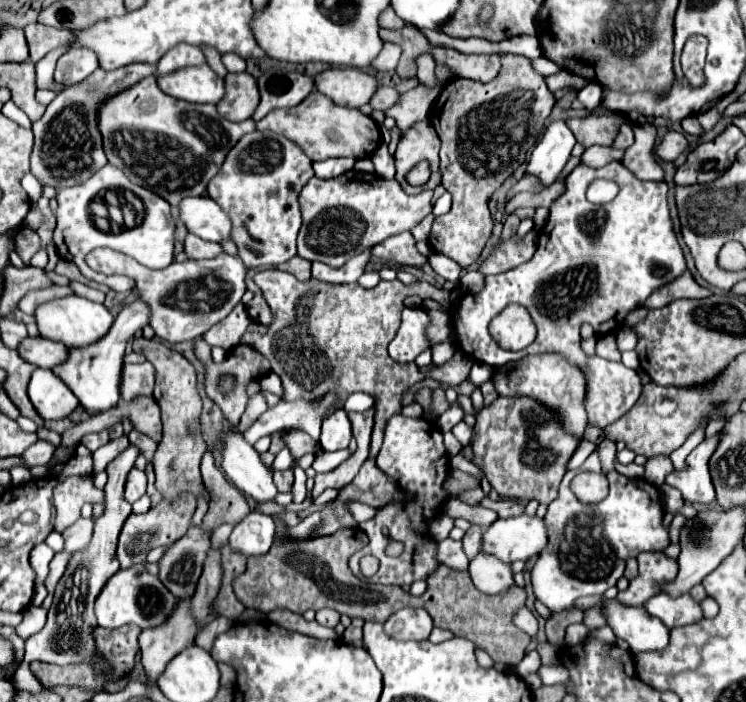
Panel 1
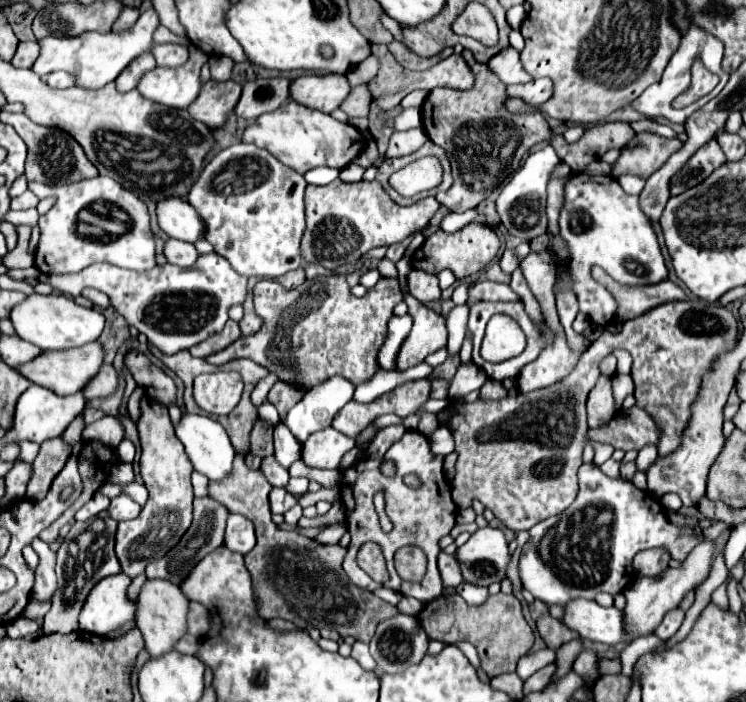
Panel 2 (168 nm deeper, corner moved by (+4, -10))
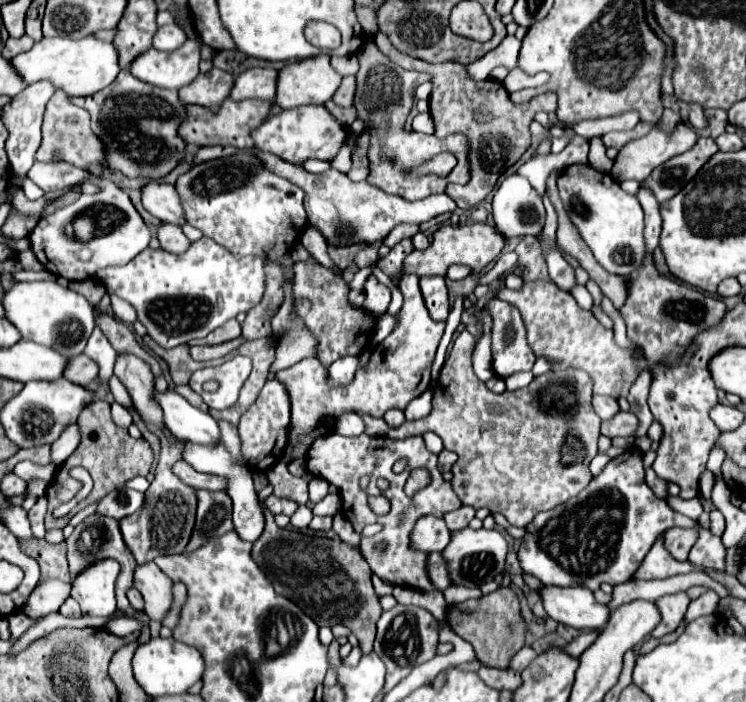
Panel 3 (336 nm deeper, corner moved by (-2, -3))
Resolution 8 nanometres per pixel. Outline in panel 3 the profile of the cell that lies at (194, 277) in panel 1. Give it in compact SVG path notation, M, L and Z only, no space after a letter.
M207 237L191 243L183 255L145 249L127 265L97 271L93 279L117 297L129 301L137 309L137 317L147 327L147 333L167 349L197 337L207 337L237 317L237 313L247 313L255 307L265 291L263 259L251 255L237 259L231 251Z

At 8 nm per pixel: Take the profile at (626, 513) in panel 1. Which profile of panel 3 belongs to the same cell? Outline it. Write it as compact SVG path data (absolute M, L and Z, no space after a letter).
M629 449L611 459L577 497L551 511L539 513L527 527L517 557L521 569L545 585L583 585L595 591L601 583L619 585L629 581L657 537L671 527L695 527L699 531L699 539L689 553L689 563L719 571L725 569L725 547L721 537L701 527L699 521L673 511L667 501L655 497L645 483L641 451Z

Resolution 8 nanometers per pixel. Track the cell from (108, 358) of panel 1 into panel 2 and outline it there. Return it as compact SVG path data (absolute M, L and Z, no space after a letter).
M91 342L91 344L85 344L85 346L73 348L73 350L43 352L43 354L39 354L33 360L29 360L29 362L25 362L21 366L15 366L15 370L19 374L23 374L27 380L31 380L33 384L49 388L49 390L53 390L59 396L67 396L67 394L81 392L81 388L85 386L85 382L89 382L89 378L93 374L97 374L99 366L101 366L101 360L103 360L103 348L101 348L101 344L99 342Z

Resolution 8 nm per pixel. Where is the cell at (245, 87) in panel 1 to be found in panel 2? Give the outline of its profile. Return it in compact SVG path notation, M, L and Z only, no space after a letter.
M209 80L201 86L199 96L187 110L195 120L215 130L225 124L227 114L233 112L233 106L237 104L239 96L241 96L241 84L233 80L225 82Z

